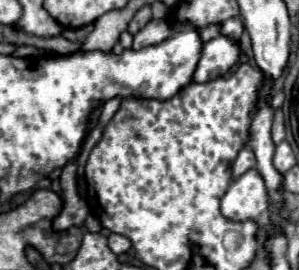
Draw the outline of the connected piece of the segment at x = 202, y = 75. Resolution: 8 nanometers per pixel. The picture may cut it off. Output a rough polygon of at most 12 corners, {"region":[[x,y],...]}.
{"region":[[226,36],[206,42],[192,82],[224,76],[240,56]]}

